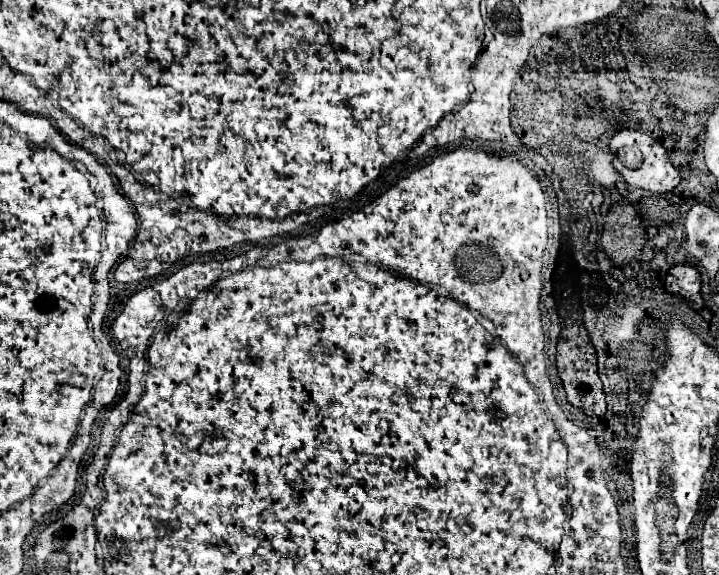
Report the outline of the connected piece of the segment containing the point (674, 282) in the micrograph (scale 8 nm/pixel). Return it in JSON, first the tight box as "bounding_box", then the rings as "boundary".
{"bounding_box":[666,264,700,300],"boundary":[[[678,264],[674,268],[670,268],[668,276],[666,276],[666,290],[672,294],[678,294],[686,300],[692,300],[692,294],[700,294],[700,274],[694,266],[690,264]]]}

